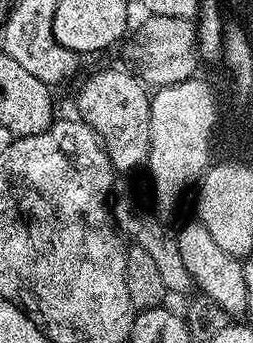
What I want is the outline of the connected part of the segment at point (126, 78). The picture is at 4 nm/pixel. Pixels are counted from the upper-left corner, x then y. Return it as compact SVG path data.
M101 69L77 93L76 116L97 132L118 174L142 168L149 159L151 93L137 74L125 69Z

